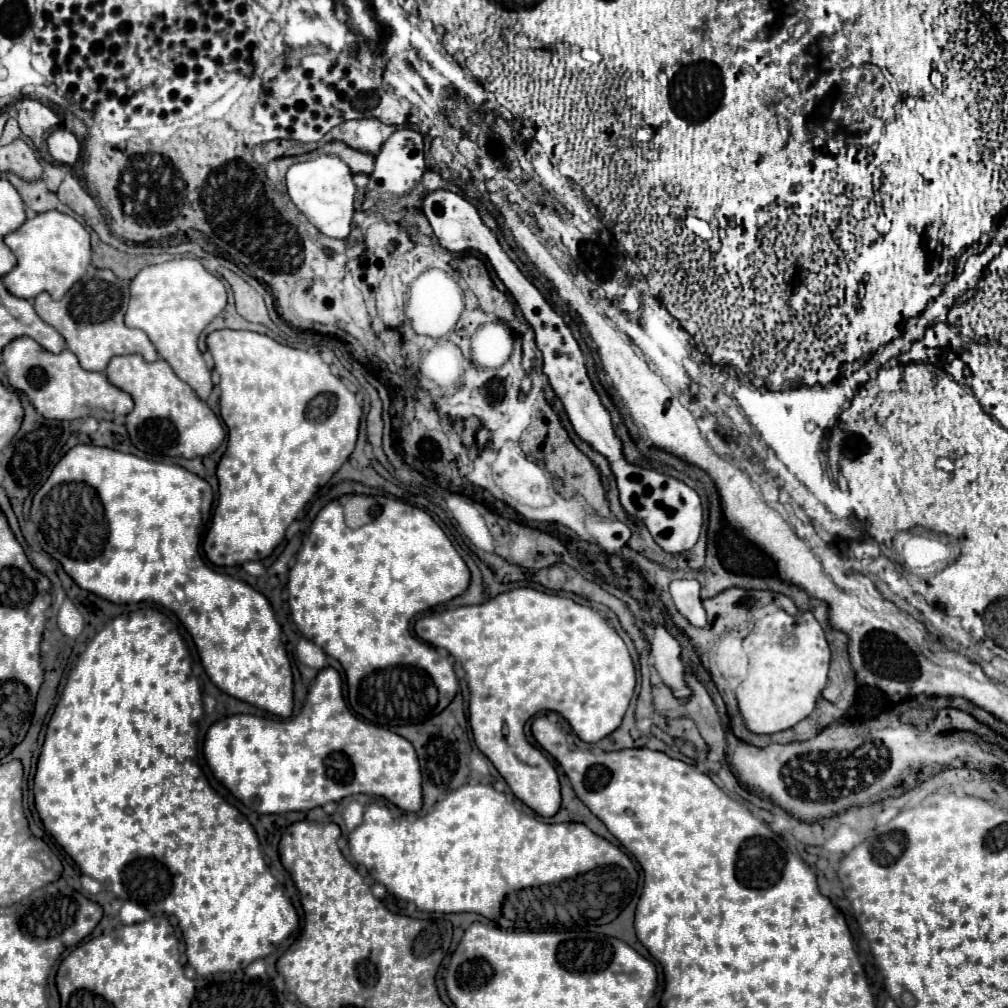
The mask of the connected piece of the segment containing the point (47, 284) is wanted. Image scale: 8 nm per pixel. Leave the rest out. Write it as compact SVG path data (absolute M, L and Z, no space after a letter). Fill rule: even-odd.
M46 211L34 219L28 219L20 229L6 235L4 241L16 255L18 265L2 279L8 291L22 299L34 299L38 293L46 291L58 301L86 273L90 265L90 233L80 221L60 211Z

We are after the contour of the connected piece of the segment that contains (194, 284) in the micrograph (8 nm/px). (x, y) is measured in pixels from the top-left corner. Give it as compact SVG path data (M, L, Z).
M182 257L160 265L148 265L132 279L126 323L128 327L142 329L158 349L158 355L206 401L214 383L198 349L198 337L204 327L222 313L226 303L228 295L224 283L206 271L198 259Z

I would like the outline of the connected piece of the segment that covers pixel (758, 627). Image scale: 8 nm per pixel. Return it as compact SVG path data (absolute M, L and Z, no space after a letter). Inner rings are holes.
M778 609L756 621L752 633L744 639L742 647L748 657L750 667L748 667L748 677L736 691L736 697L738 697L740 713L746 721L746 727L752 733L778 733L778 731L794 727L796 723L800 723L800 719L808 717L816 705L816 699L820 697L822 689L826 687L828 665L830 665L830 647L826 643L824 631L822 631L820 623L814 619L814 615L798 613L792 617L786 611Z

